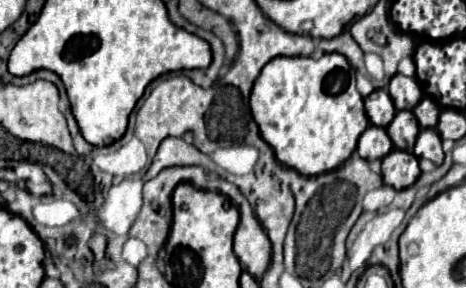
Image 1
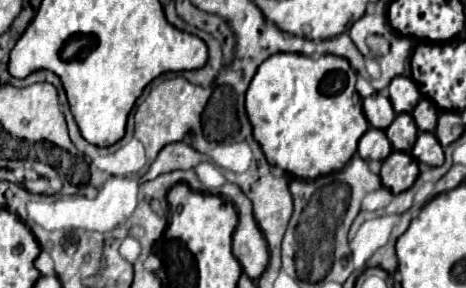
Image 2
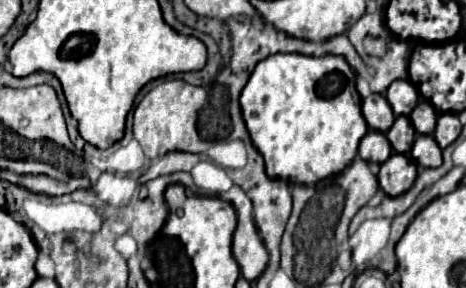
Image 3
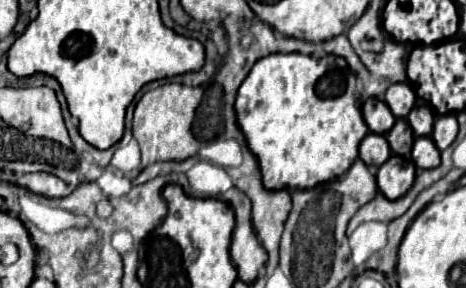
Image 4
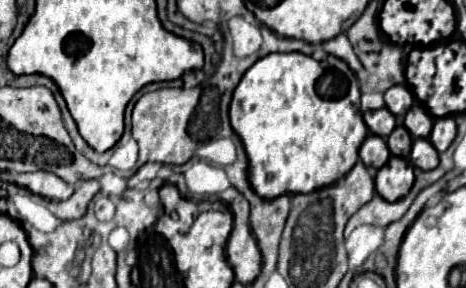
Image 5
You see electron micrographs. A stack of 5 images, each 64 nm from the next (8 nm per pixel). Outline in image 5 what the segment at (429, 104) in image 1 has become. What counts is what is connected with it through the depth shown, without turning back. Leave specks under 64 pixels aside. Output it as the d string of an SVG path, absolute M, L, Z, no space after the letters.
M414 104L404 116L404 126L410 130L412 138L428 138L432 124L434 118L422 104Z

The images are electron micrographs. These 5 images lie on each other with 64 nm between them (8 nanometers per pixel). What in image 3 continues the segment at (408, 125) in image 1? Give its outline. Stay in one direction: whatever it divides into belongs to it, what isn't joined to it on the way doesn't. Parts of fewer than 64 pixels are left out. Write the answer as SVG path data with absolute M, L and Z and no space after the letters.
M398 116L396 124L392 124L392 128L386 132L386 138L390 140L396 152L408 154L416 140L416 130L412 128L412 122L408 120L408 116Z

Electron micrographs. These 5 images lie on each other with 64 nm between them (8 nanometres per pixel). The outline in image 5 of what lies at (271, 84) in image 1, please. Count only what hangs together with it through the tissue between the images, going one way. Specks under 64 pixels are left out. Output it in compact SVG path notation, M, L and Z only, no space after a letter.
M274 52L260 58L240 80L230 104L232 128L242 138L250 158L248 178L262 198L282 194L306 194L322 186L330 186L352 170L358 162L358 150L368 136L362 120L360 88L356 74L340 58L328 56L322 62L300 52Z

